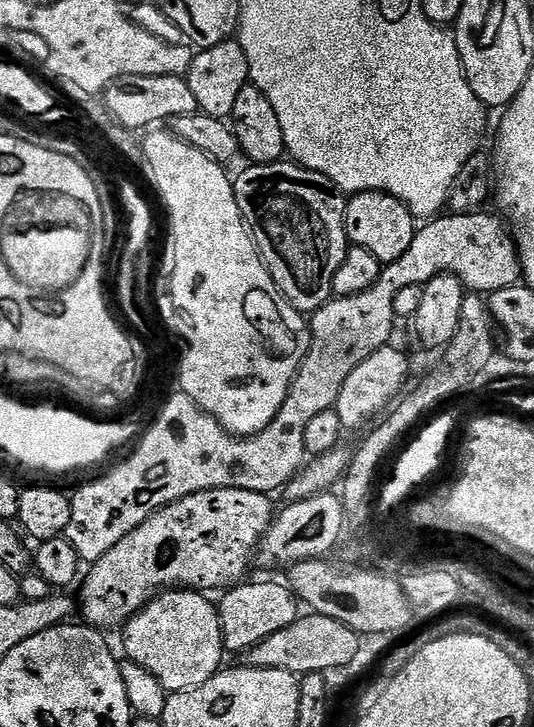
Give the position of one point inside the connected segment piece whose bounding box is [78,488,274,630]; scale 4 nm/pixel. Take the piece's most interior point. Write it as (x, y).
(207, 540)

